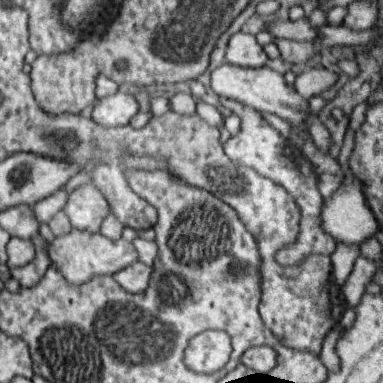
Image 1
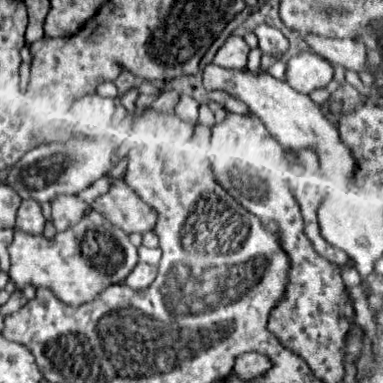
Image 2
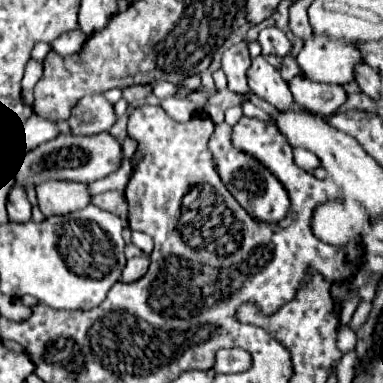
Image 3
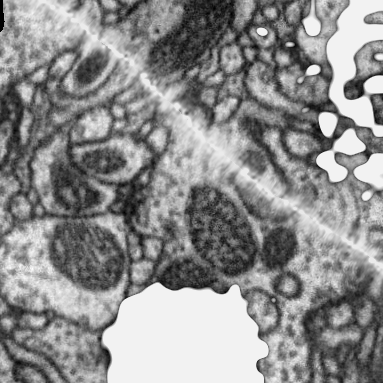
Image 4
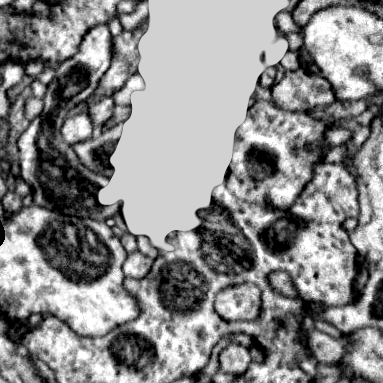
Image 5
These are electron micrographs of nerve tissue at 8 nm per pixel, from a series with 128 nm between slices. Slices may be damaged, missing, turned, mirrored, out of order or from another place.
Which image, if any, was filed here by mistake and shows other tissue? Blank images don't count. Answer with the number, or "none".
none

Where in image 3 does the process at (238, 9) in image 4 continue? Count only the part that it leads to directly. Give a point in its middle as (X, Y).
(262, 3)

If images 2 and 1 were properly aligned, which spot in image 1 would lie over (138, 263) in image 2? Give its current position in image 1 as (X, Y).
(130, 260)

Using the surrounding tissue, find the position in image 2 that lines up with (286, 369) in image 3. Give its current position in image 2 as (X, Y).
(294, 372)

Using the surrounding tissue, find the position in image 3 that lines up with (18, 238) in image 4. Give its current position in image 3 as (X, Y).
(11, 233)

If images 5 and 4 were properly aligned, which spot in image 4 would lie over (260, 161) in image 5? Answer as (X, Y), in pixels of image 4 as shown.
(252, 158)

